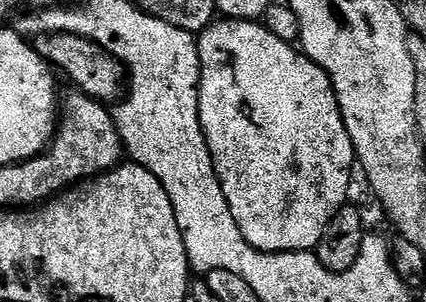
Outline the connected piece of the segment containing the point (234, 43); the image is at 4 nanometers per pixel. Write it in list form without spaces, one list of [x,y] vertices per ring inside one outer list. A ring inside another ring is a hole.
[[[219,19],[207,26],[202,33],[198,34],[197,44],[199,47],[199,118],[201,119],[201,127],[203,134],[207,140],[207,146],[211,152],[211,158],[215,164],[215,170],[219,176],[221,183],[221,191],[225,191],[225,199],[229,203],[229,211],[233,211],[233,219],[237,219],[237,227],[241,227],[241,235],[245,235],[245,239],[252,245],[254,249],[260,249],[263,253],[302,253],[304,251],[311,251],[316,248],[322,241],[322,237],[326,234],[331,220],[337,215],[339,210],[348,204],[347,192],[351,189],[351,173],[357,165],[357,158],[355,156],[355,148],[351,142],[349,131],[343,122],[343,116],[339,110],[339,100],[335,94],[335,88],[331,82],[331,76],[320,67],[317,63],[313,63],[313,59],[309,59],[307,54],[300,51],[292,42],[282,41],[277,39],[277,35],[273,35],[273,31],[269,31],[266,25],[260,23],[258,20],[228,20]]]

